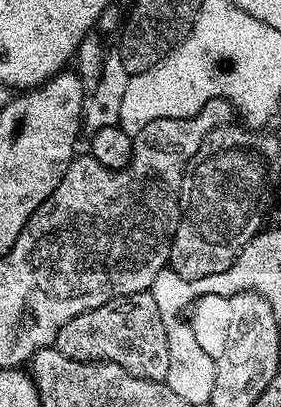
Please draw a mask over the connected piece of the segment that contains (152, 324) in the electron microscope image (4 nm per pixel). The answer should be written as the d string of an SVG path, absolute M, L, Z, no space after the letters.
M150 291L119 297L101 307L93 307L93 311L85 311L77 315L77 319L69 319L69 323L65 323L61 331L57 331L57 339L53 347L58 353L65 355L65 359L117 363L122 369L141 379L166 382L169 375L169 344L158 307Z

